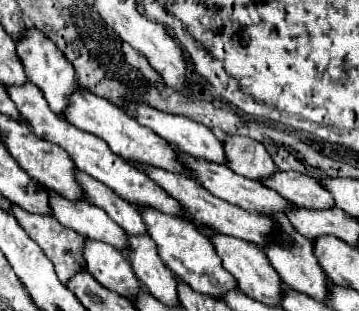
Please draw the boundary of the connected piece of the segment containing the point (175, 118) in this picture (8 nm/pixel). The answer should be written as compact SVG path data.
M126 105L124 107L128 113L136 113L136 121L140 125L146 125L150 127L156 135L160 135L162 139L168 139L170 143L176 145L178 151L190 155L190 157L196 157L196 159L204 159L204 161L210 161L210 163L220 163L220 165L226 165L226 153L224 153L224 143L208 129L204 127L202 123L196 123L188 117L182 117L182 115L170 115L170 113L162 113L162 111L156 111L152 107L144 107L144 105Z

